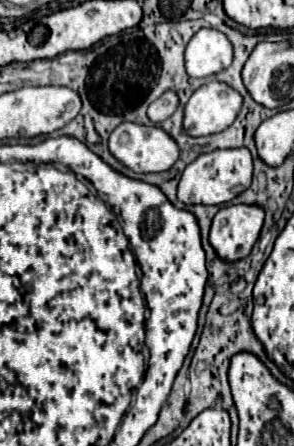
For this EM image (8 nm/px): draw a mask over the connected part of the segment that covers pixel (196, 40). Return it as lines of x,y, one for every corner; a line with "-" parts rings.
213,28
199,30
185,48
185,68
191,78
205,78
225,70
233,60
233,46

